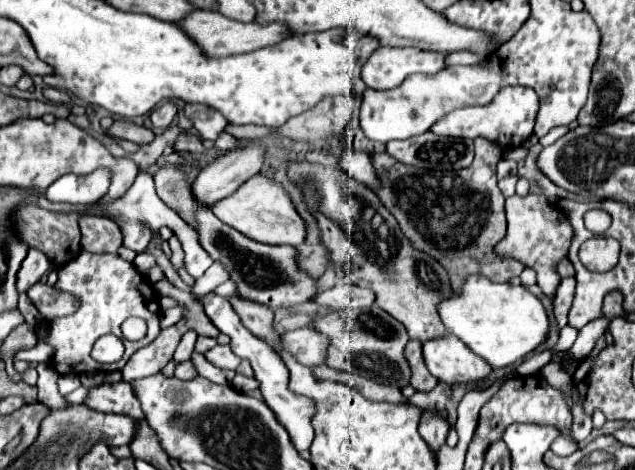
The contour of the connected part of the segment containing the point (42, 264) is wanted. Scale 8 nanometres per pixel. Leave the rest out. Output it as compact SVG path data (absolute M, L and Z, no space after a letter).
M29 249L19 273L17 273L17 289L27 291L31 285L35 285L43 273L47 273L51 267L51 261L47 255L39 249Z

